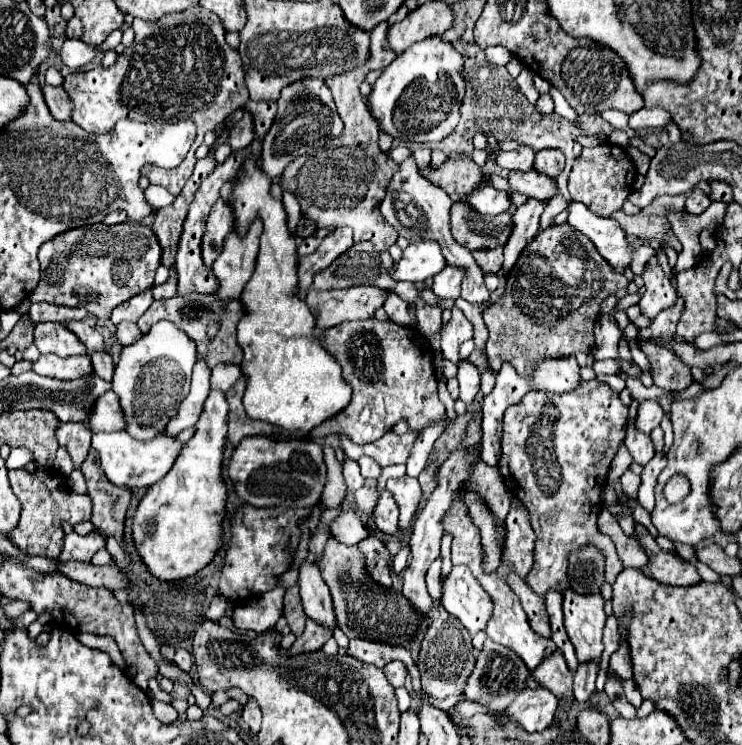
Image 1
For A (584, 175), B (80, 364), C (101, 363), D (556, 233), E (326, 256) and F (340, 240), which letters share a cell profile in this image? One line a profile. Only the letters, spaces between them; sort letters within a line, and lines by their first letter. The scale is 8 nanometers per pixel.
A
B
C
D
E F

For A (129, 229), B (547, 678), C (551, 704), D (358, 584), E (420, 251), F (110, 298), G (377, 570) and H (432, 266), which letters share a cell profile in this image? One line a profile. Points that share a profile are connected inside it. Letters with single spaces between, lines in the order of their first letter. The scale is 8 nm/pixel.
A F
B
C
D
E H
G

